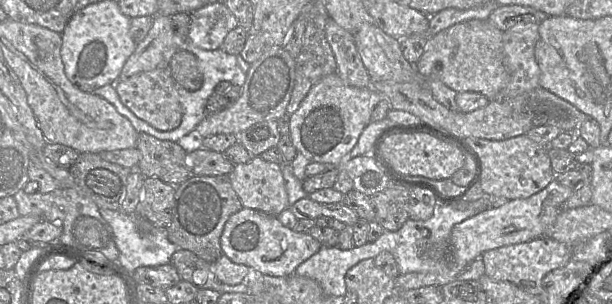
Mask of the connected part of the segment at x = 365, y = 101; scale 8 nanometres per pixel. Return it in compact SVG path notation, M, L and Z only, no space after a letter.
M337 72L325 76L311 87L298 109L290 116L289 136L292 144L309 161L343 168L346 155L371 122L371 113L382 98L371 87L355 88L346 85Z

